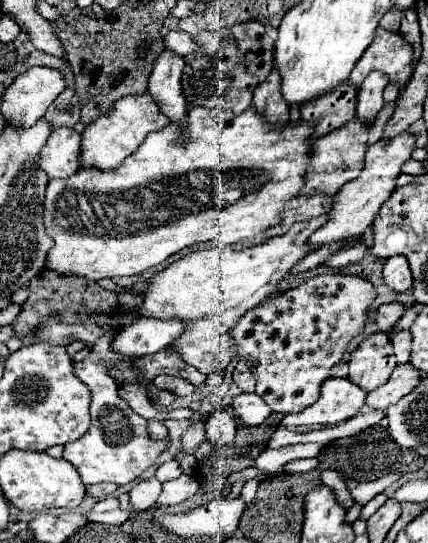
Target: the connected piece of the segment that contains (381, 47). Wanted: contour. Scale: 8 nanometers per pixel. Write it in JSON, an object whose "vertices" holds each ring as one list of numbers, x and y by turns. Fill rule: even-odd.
{"vertices":[[376,29,376,37,352,69,348,83,358,87,370,71,382,71,388,81,402,89,412,75,412,45,396,31]]}

